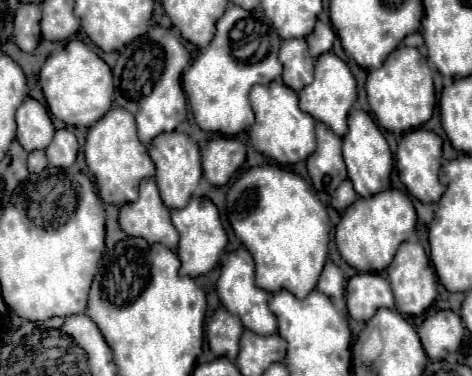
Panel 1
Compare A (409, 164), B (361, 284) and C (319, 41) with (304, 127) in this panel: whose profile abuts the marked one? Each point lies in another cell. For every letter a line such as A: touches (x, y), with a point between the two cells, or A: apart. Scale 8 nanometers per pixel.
A: apart
B: apart
C: apart

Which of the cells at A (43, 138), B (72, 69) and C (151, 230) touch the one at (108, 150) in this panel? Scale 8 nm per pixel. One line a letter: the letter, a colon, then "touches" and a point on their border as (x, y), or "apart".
A: apart
B: touches (99, 118)
C: touches (138, 190)

